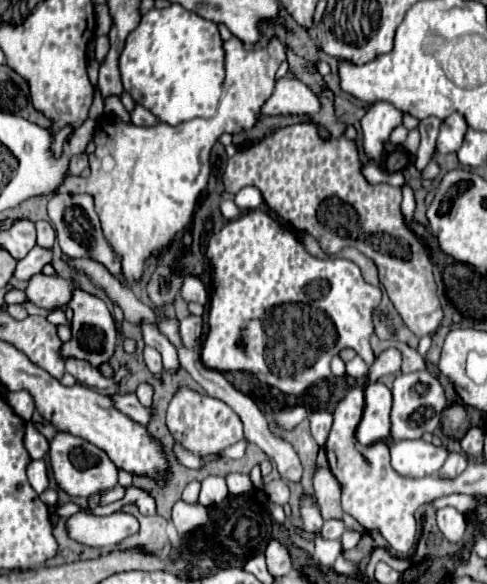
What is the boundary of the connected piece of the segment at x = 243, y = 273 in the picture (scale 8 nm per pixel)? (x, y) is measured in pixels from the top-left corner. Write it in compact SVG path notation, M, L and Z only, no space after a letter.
M254 209L248 213L242 213L238 219L228 221L220 233L210 237L208 243L208 251L206 257L212 263L214 269L214 279L212 279L212 293L210 293L210 309L208 309L208 335L204 341L204 349L202 349L202 361L206 367L216 369L216 371L250 371L254 373L262 383L280 389L286 395L300 395L304 389L308 389L310 385L314 385L320 379L326 379L330 375L330 359L340 353L340 349L354 349L366 365L374 363L374 351L370 347L370 337L374 333L374 325L372 325L372 311L374 307L380 303L380 289L368 285L362 279L362 273L358 269L358 265L354 265L348 259L316 259L310 253L306 253L306 249L302 247L302 243L294 237L294 233L290 233L288 229L284 229L278 221L274 221L268 213Z

